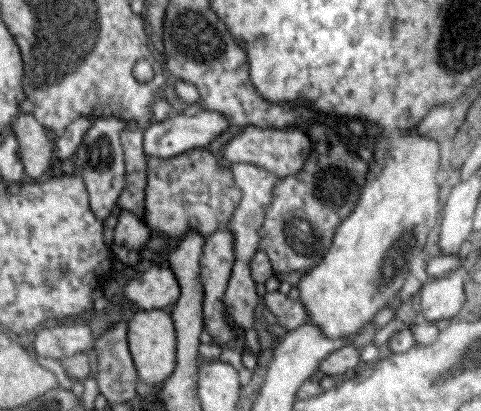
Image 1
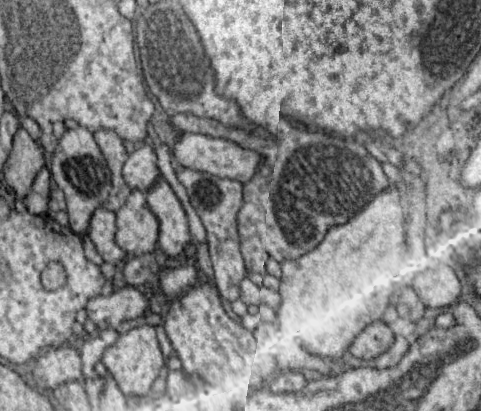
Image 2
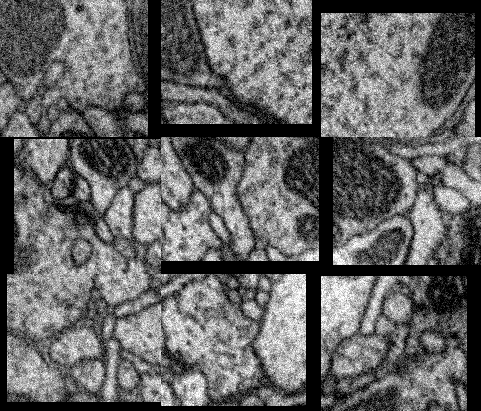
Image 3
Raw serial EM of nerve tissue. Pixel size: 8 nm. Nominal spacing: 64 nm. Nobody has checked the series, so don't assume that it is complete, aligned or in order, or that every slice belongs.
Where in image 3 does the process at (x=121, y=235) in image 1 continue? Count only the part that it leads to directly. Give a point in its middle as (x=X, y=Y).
(x=120, y=217)

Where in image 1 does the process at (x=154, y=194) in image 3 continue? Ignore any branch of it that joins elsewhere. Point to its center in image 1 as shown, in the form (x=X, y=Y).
(x=190, y=190)

